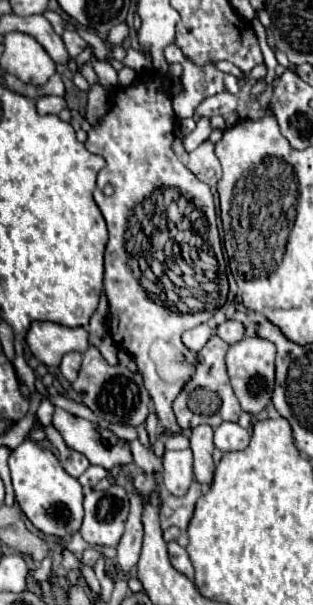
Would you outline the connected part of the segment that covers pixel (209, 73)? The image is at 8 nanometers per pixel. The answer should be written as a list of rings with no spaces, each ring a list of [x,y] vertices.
[[[172,43],[164,49],[166,61],[182,64],[182,92],[172,100],[174,112],[178,118],[190,118],[194,114],[198,102],[221,92],[238,94],[238,78],[232,74],[224,74],[214,64],[206,66],[194,66],[190,60],[186,60],[182,51]]]

